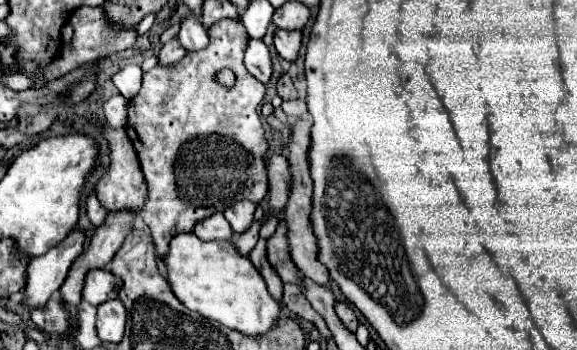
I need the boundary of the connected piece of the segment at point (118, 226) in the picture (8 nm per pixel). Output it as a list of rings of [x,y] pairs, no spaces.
[[[122,211],[122,213],[108,213],[108,217],[106,217],[102,227],[88,229],[88,243],[84,245],[82,255],[72,263],[72,267],[68,271],[68,277],[66,277],[64,285],[60,287],[62,303],[64,303],[64,309],[68,311],[68,327],[78,325],[78,303],[82,301],[82,287],[84,287],[86,273],[92,271],[92,269],[102,269],[112,261],[116,251],[122,247],[122,241],[126,239],[126,235],[132,231],[132,225],[134,225],[134,213]]]

